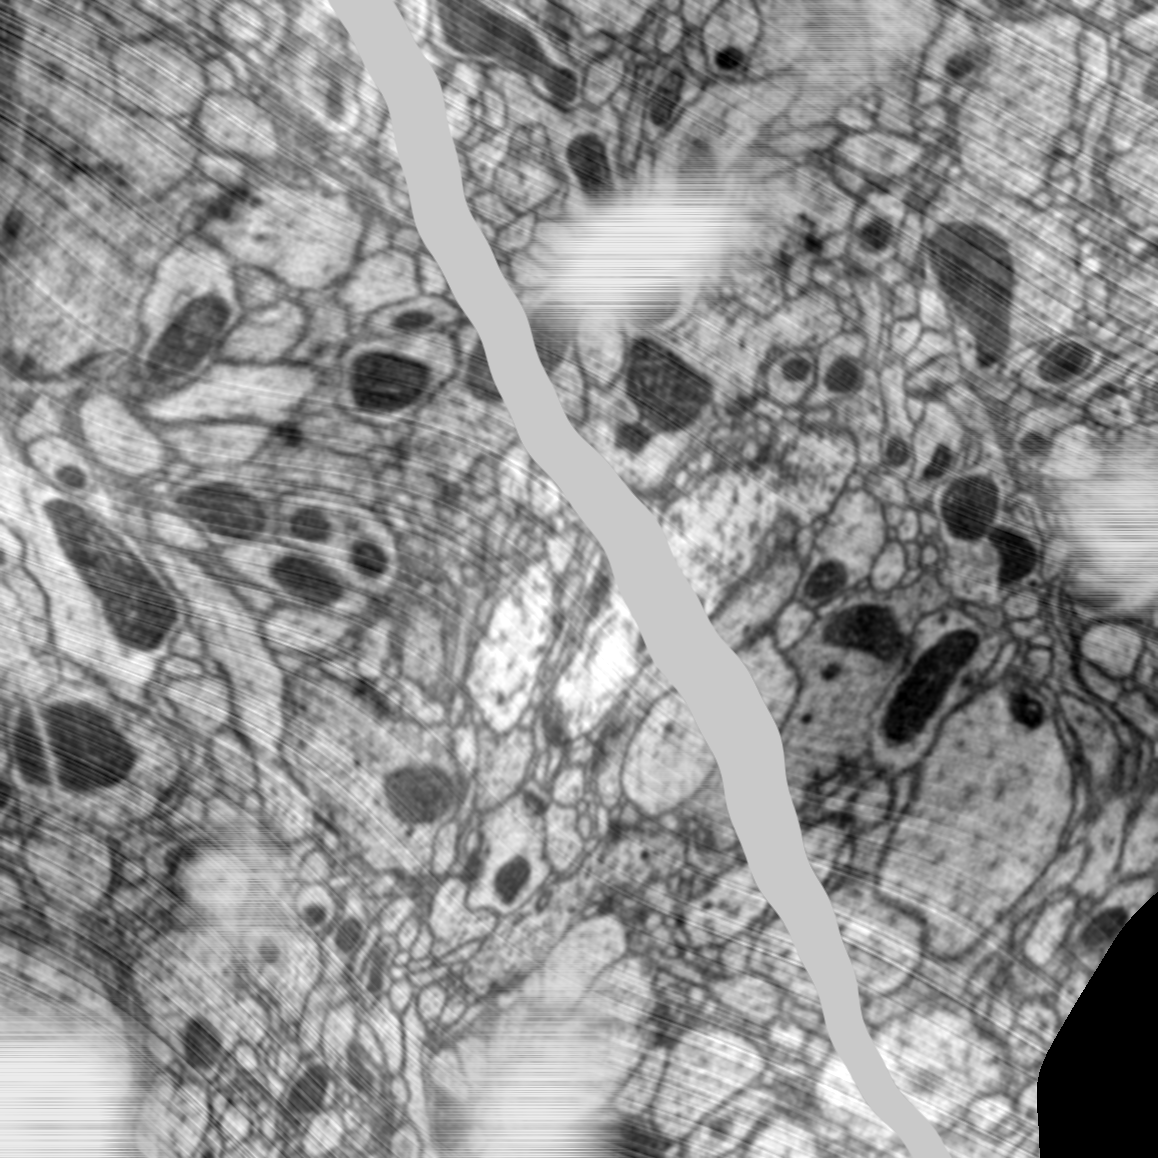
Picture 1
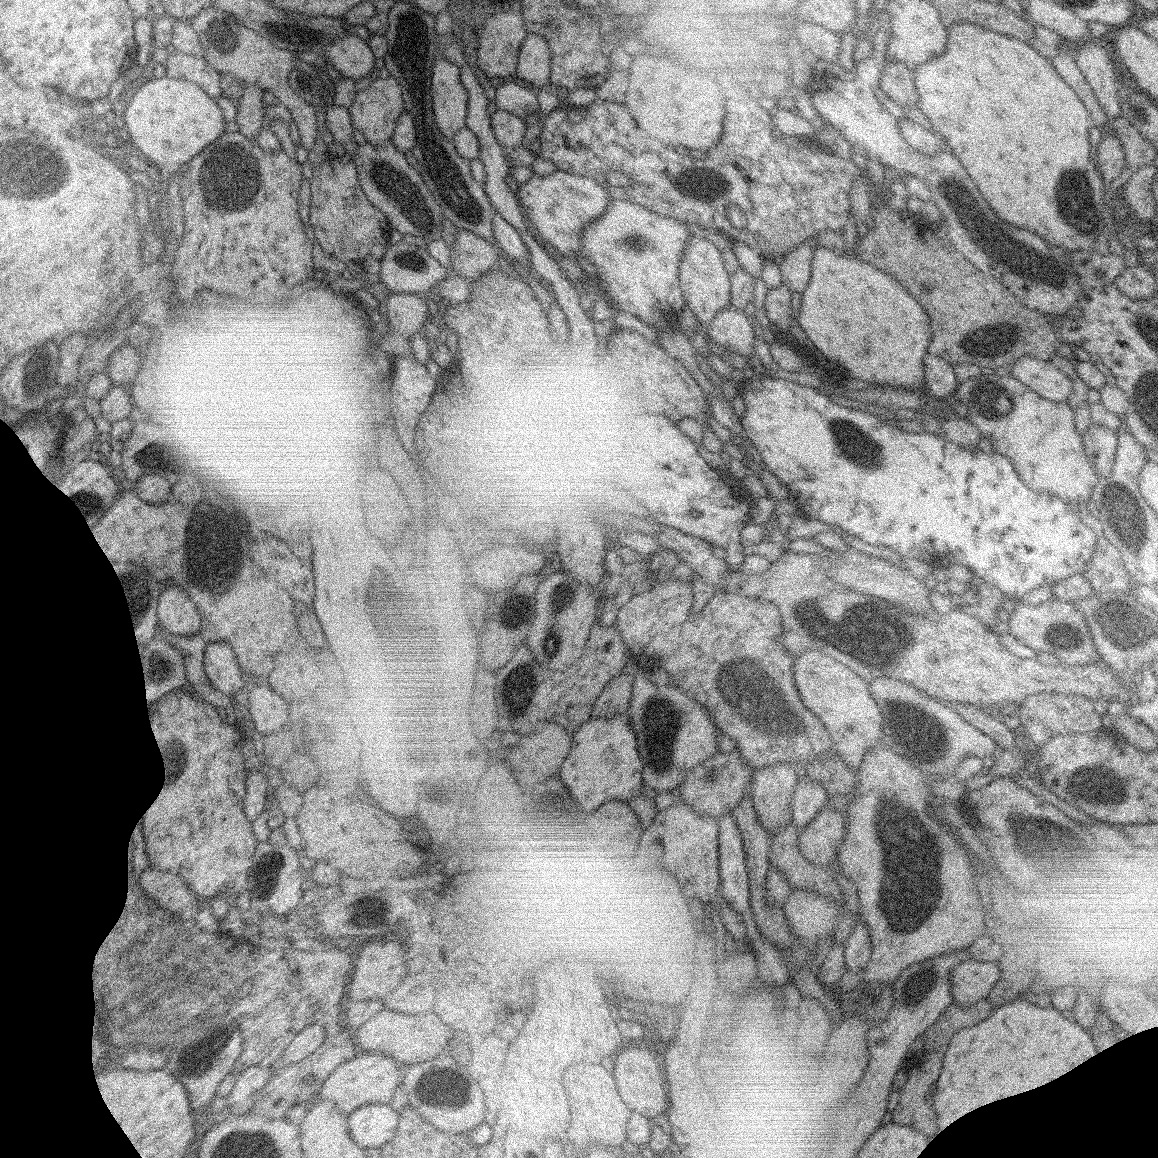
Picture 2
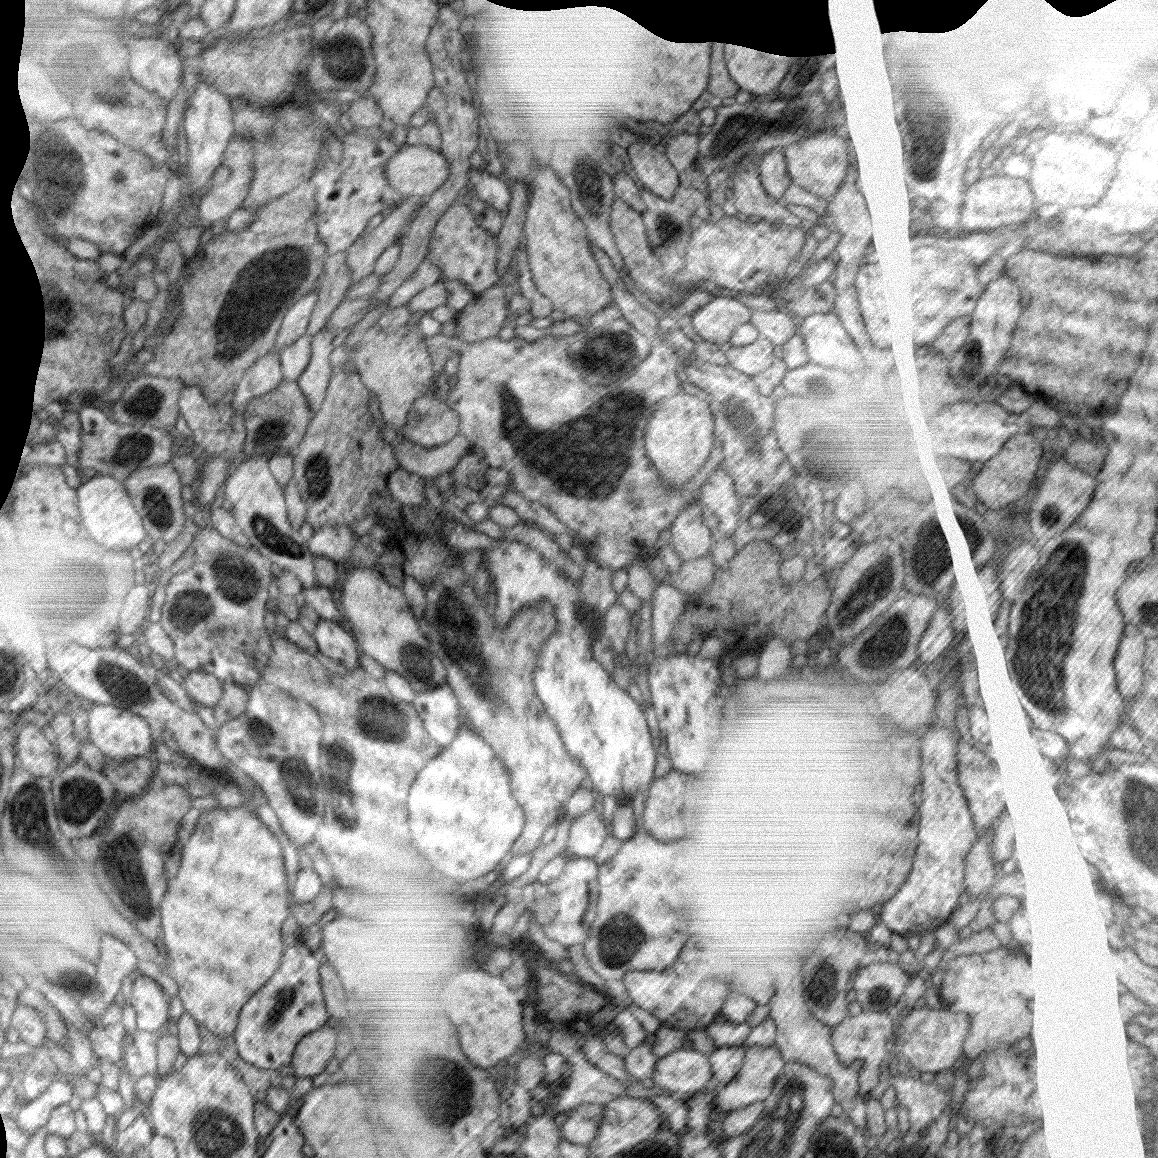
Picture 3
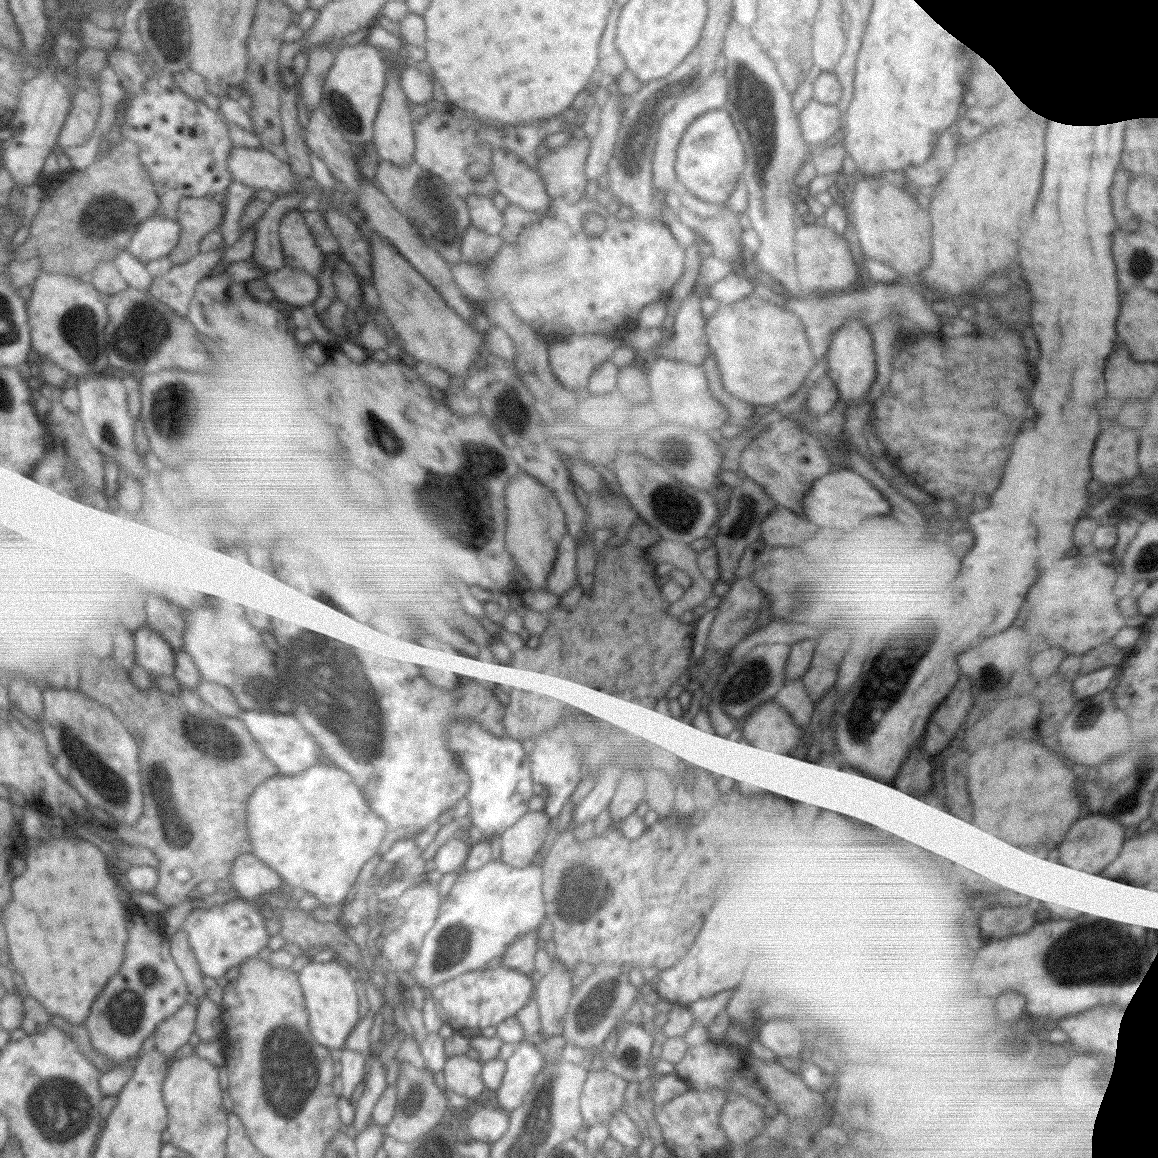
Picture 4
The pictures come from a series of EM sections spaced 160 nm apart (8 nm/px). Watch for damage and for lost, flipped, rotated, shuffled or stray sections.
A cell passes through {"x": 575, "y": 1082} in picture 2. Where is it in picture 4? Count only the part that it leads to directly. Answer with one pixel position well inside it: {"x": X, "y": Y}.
{"x": 889, "y": 223}

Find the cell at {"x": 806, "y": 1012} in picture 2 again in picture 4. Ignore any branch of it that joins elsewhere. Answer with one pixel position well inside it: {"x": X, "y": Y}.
{"x": 714, "y": 94}

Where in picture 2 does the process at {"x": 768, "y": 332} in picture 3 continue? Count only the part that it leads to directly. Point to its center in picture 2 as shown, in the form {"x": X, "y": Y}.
{"x": 785, "y": 850}

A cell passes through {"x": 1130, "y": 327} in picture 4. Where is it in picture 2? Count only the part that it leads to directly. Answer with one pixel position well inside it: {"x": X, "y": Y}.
{"x": 362, "y": 1080}

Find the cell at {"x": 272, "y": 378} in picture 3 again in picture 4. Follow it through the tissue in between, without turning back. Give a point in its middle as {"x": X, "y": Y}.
{"x": 108, "y": 281}

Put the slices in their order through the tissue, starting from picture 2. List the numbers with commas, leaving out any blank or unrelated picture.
2, 1, 3, 4

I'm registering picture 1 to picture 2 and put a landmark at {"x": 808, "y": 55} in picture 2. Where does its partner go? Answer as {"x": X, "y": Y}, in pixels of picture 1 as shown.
{"x": 713, "y": 963}

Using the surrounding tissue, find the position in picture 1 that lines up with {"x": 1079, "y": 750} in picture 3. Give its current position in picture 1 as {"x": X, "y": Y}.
{"x": 129, "y": 666}

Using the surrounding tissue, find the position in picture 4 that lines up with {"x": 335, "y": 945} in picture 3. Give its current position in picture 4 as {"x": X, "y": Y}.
{"x": 189, "y": 938}

